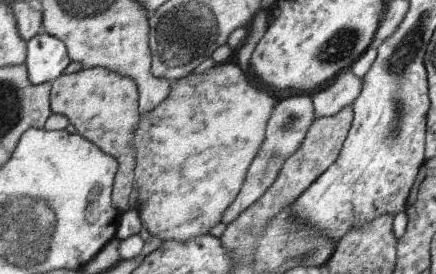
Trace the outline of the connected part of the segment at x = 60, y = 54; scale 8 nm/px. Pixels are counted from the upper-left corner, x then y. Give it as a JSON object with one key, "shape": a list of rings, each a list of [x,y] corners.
{"shape":[[[43,31],[27,41],[26,49],[25,64],[33,85],[54,82],[71,62],[65,43]]]}

